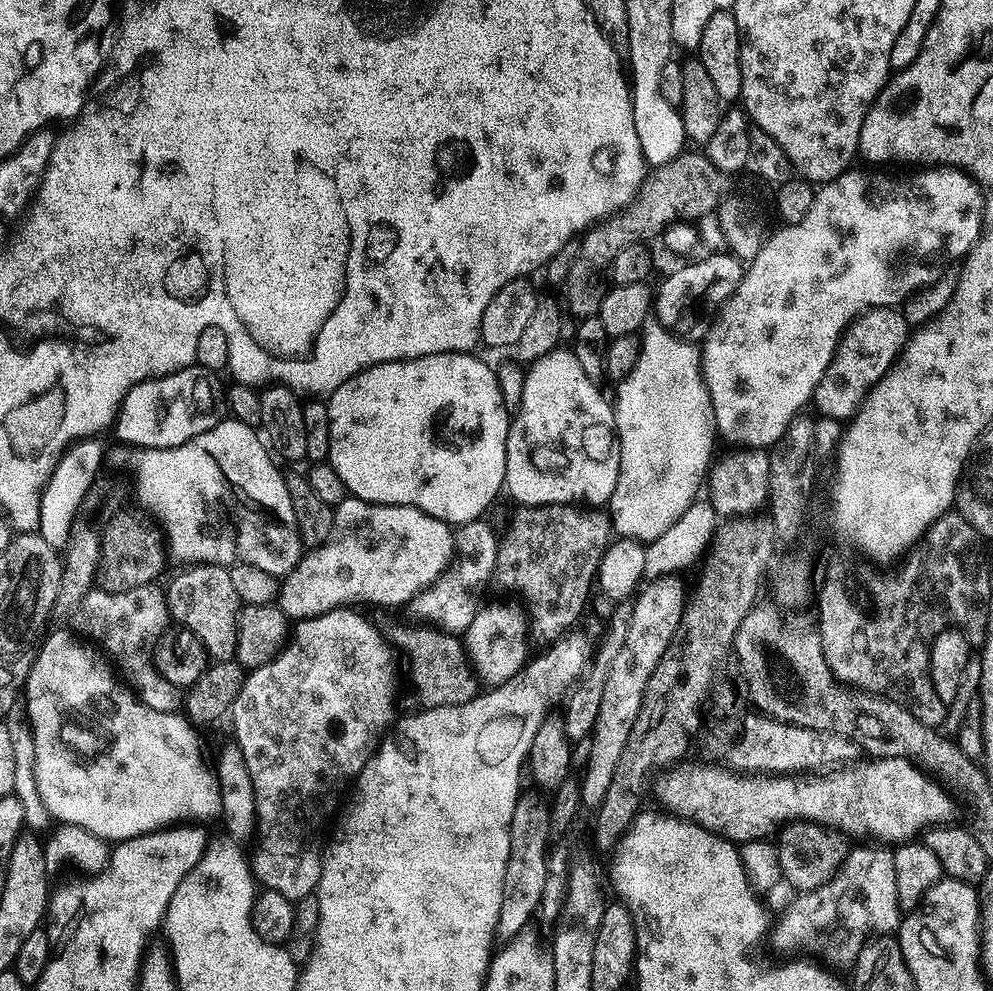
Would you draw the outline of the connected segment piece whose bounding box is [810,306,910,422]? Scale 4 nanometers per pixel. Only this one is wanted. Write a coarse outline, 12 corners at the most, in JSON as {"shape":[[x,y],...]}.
{"shape":[[896,306],[848,325],[811,407],[851,420],[910,335]]}

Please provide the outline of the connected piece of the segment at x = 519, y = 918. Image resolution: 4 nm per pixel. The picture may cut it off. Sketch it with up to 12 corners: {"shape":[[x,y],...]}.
{"shape":[[521,791],[496,935],[541,911],[548,881],[548,810]]}

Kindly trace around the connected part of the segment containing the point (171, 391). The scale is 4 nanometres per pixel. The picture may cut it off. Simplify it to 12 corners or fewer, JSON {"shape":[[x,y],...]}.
{"shape":[[199,366],[136,384],[114,433],[173,448],[226,416],[217,378]]}

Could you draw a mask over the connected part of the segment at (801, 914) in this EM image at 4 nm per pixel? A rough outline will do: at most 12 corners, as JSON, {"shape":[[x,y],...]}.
{"shape":[[853,847],[770,928],[780,952],[851,969],[902,913],[894,858]]}

